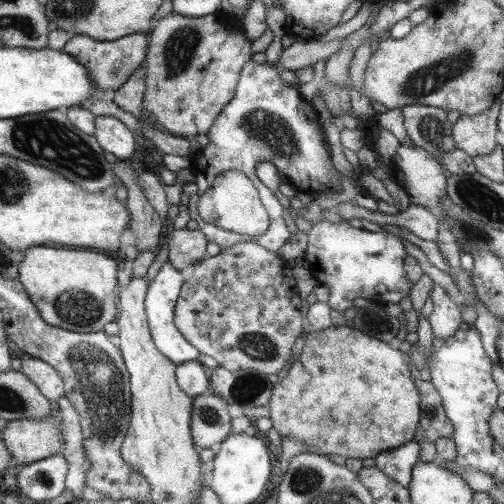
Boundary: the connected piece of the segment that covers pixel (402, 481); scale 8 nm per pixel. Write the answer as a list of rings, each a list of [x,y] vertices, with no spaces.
[[[407,442],[403,446],[379,452],[374,456],[374,466],[387,478],[406,488],[409,486],[410,468],[418,460],[418,452],[418,442]]]

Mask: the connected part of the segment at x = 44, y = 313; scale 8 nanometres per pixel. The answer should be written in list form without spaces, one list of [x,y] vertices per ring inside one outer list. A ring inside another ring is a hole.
[[[29,247],[24,251],[23,260],[19,263],[16,279],[22,283],[31,302],[34,303],[41,318],[51,326],[63,330],[90,333],[101,331],[103,324],[115,318],[115,296],[113,288],[117,266],[111,258],[97,252],[81,252],[81,250],[59,250],[59,248]]]

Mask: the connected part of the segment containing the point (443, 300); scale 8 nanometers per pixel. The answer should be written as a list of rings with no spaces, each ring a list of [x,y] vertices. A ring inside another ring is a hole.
[[[435,283],[429,292],[432,311],[427,317],[430,322],[432,336],[435,338],[447,338],[451,336],[461,324],[461,308],[449,300],[446,292]]]

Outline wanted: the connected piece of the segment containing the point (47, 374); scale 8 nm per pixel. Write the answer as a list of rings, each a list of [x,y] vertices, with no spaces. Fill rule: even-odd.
[[[22,353],[18,359],[18,369],[47,399],[56,401],[60,396],[64,396],[65,383],[59,378],[58,371],[49,363]]]

